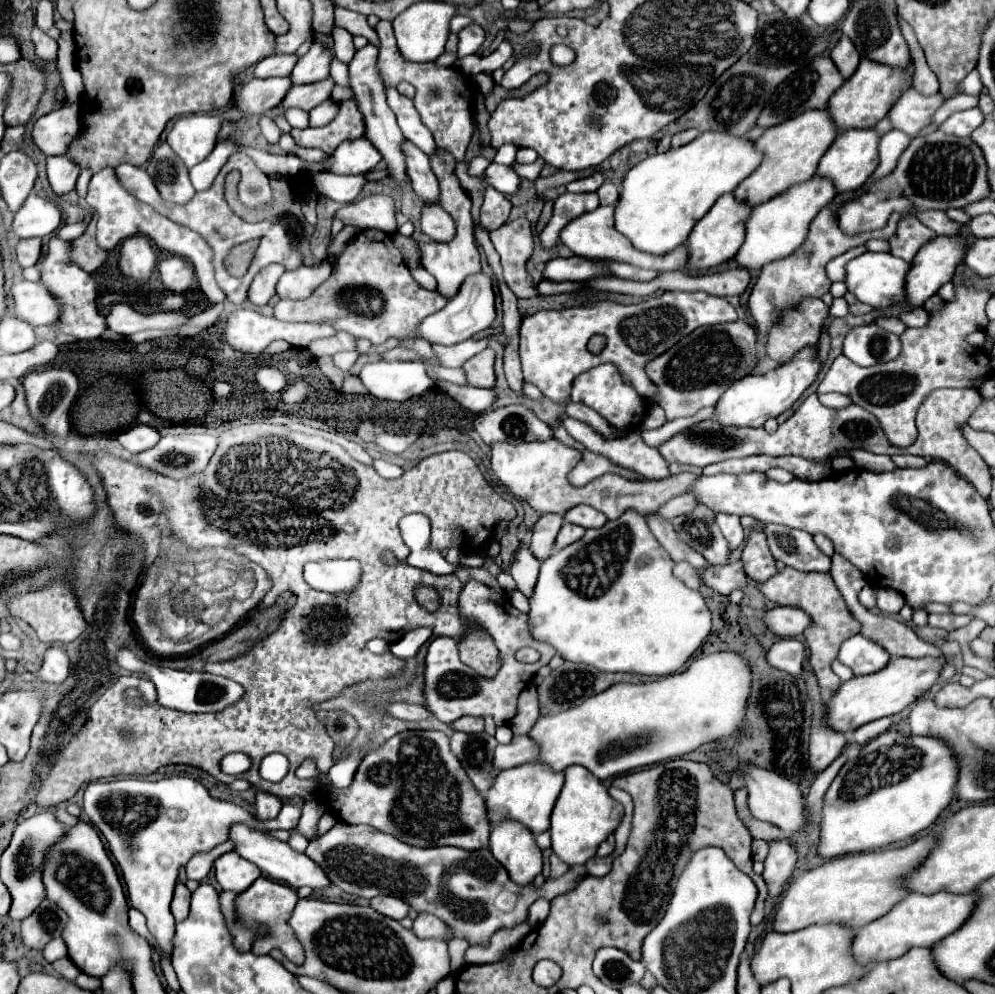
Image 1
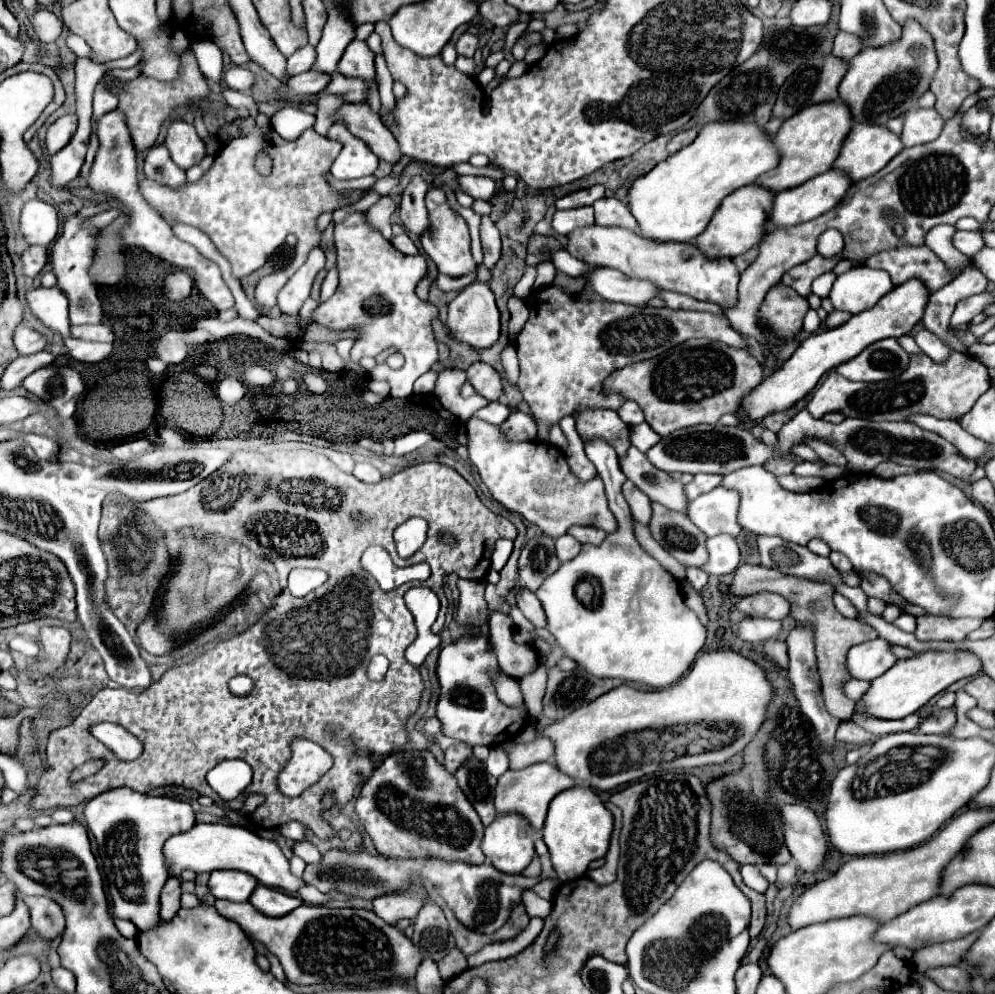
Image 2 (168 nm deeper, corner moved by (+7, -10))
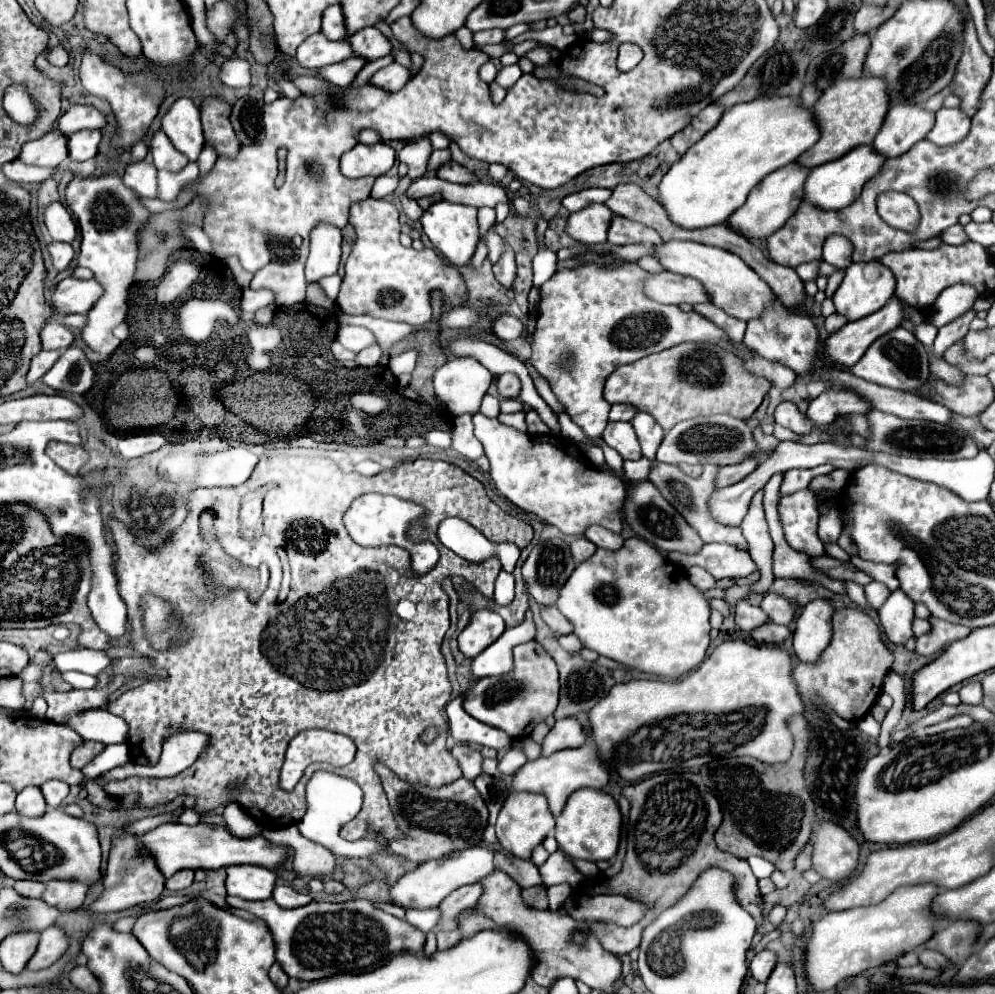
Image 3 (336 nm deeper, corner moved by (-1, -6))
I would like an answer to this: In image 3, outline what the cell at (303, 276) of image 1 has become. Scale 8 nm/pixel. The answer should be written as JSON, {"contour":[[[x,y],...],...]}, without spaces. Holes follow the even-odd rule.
{"contour":[[[319,224],[311,232],[311,254],[305,266],[305,278],[317,282],[337,274],[341,258],[341,230],[329,224]]]}

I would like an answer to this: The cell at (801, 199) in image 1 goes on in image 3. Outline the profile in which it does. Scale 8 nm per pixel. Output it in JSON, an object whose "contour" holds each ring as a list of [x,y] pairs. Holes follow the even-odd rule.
{"contour":[[[859,146],[859,148],[853,148],[849,154],[829,162],[829,164],[821,164],[817,168],[813,168],[805,180],[805,186],[803,186],[803,200],[815,208],[821,208],[821,210],[839,210],[839,208],[845,208],[849,206],[853,200],[857,200],[857,196],[861,194],[861,188],[863,184],[873,178],[881,166],[883,166],[885,158],[881,154],[877,154],[871,146]]]}

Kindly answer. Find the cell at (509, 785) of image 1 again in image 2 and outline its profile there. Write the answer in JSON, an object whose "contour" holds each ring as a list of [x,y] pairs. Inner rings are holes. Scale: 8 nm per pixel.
{"contour":[[[537,762],[531,764],[523,770],[507,770],[497,784],[497,792],[495,792],[495,808],[497,812],[519,812],[525,814],[525,818],[533,824],[535,830],[543,828],[545,816],[547,816],[547,808],[549,802],[563,790],[575,786],[575,780],[567,774],[563,774],[561,770],[557,770],[555,764],[551,762]]]}

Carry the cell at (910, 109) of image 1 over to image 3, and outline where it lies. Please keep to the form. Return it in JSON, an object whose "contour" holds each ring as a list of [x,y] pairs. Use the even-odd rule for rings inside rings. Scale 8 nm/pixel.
{"contour":[[[941,108],[935,112],[935,126],[927,134],[927,140],[937,146],[949,146],[965,138],[969,132],[971,118],[959,108]]]}

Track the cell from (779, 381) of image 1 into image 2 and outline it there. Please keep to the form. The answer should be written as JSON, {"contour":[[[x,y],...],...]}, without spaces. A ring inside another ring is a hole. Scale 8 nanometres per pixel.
{"contour":[[[909,280],[897,288],[893,288],[889,294],[885,294],[871,310],[865,310],[861,314],[851,316],[843,326],[833,330],[823,330],[813,336],[809,336],[805,342],[799,344],[799,348],[793,352],[793,356],[771,376],[767,376],[749,400],[741,406],[741,412],[737,412],[741,422],[749,420],[763,420],[767,414],[785,410],[797,400],[801,400],[807,392],[811,392],[819,378],[827,374],[829,370],[835,370],[839,364],[855,358],[859,352],[863,352],[869,344],[883,340],[883,338],[899,338],[907,334],[923,316],[923,308],[927,304],[929,292],[925,292],[925,286],[919,280]]]}

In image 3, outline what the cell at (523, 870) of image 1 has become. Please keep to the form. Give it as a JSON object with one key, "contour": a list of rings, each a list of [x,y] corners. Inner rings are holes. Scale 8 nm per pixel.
{"contour":[[[513,792],[509,794],[509,798],[505,800],[501,812],[499,812],[499,818],[497,818],[497,840],[499,840],[499,846],[517,856],[517,858],[523,858],[523,860],[529,860],[531,858],[531,852],[535,846],[539,846],[545,836],[555,828],[555,820],[547,808],[547,800],[545,796],[541,794],[529,794],[529,792]]]}

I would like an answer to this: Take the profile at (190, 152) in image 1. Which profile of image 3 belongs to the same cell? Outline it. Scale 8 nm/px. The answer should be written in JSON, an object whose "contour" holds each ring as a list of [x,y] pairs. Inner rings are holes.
{"contour":[[[179,98],[173,102],[171,110],[163,116],[163,132],[181,154],[191,162],[197,162],[205,138],[201,132],[199,108],[191,98]]]}

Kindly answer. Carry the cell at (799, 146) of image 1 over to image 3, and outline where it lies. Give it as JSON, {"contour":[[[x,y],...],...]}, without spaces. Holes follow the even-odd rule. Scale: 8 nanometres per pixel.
{"contour":[[[861,76],[857,80],[845,80],[845,78],[837,80],[821,94],[821,98],[811,108],[813,118],[819,126],[821,138],[813,148],[809,148],[797,158],[797,164],[803,168],[817,168],[821,164],[827,164],[845,156],[857,146],[871,144],[877,130],[881,128],[887,108],[889,104],[887,104],[887,90],[883,80],[877,80],[873,76]]]}

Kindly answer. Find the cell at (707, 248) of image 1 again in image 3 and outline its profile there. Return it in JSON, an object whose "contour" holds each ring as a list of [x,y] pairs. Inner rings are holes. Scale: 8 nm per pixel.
{"contour":[[[795,162],[789,166],[783,166],[775,172],[771,172],[769,176],[765,176],[757,188],[753,188],[753,192],[749,192],[747,202],[737,208],[731,218],[727,220],[729,228],[733,228],[733,232],[737,232],[739,236],[745,238],[755,238],[755,240],[765,240],[769,238],[773,232],[777,232],[791,216],[793,212],[799,208],[801,204],[801,196],[803,196],[803,182],[805,176],[809,174],[809,170],[805,170],[803,166],[797,166]]]}

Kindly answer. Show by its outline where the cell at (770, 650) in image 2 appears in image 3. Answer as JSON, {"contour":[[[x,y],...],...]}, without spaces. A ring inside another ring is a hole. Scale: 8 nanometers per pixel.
{"contour":[[[765,624],[765,626],[759,626],[757,630],[751,632],[753,640],[759,642],[759,644],[771,644],[771,646],[777,646],[777,644],[783,644],[789,636],[791,636],[791,630],[787,626],[779,626],[779,624]]]}

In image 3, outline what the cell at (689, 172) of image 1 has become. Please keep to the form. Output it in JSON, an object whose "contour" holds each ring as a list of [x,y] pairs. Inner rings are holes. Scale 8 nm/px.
{"contour":[[[759,96],[757,100],[735,104],[729,110],[725,110],[725,114],[721,116],[719,124],[713,130],[709,130],[673,164],[673,168],[669,168],[669,172],[663,176],[659,184],[657,202],[665,208],[669,220],[687,230],[725,224],[727,218],[747,200],[747,194],[751,192],[753,186],[757,186],[769,172],[795,162],[817,140],[819,130],[817,124],[813,122],[811,110],[799,108],[795,98]]]}

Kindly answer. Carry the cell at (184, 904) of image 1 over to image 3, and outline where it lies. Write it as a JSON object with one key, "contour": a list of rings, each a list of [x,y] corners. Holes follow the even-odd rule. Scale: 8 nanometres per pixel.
{"contour":[[[179,870],[179,872],[173,874],[171,878],[167,878],[165,888],[167,888],[169,892],[179,892],[179,890],[189,888],[191,882],[193,882],[193,870]]]}

